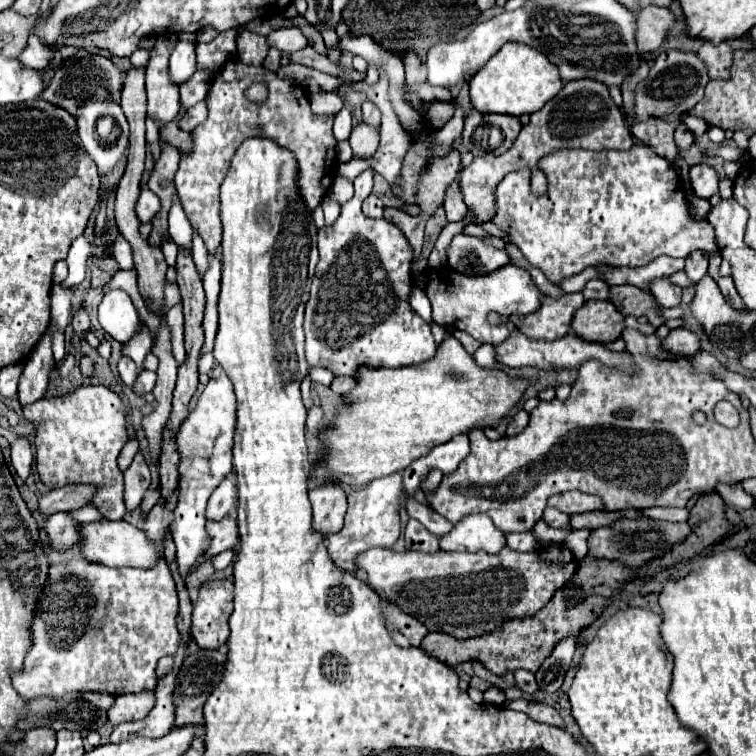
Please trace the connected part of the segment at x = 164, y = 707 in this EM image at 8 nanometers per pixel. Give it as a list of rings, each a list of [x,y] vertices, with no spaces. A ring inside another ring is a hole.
[[[182,638],[178,642],[178,650],[172,658],[174,658],[172,670],[166,672],[154,688],[156,706],[152,708],[152,712],[142,722],[128,722],[128,724],[120,724],[118,728],[114,728],[114,732],[110,736],[112,744],[130,740],[136,736],[164,736],[164,732],[170,732],[170,728],[174,726],[174,712],[176,712],[174,684],[176,684],[176,676],[182,666],[182,660],[186,658],[186,642]]]

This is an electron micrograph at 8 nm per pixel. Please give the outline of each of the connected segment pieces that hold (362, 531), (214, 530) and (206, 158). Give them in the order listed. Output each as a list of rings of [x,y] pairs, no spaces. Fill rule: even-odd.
[[[390,474],[386,478],[380,478],[376,482],[370,482],[362,490],[354,490],[348,494],[348,512],[346,520],[340,532],[326,536],[326,548],[330,558],[336,562],[336,566],[354,572],[354,558],[360,552],[366,552],[374,546],[390,548],[398,536],[400,536],[400,510],[402,504],[402,476]]]
[[[224,516],[222,520],[208,520],[206,524],[208,528],[208,534],[212,536],[212,544],[208,548],[208,552],[196,562],[196,566],[204,560],[204,558],[210,558],[210,556],[216,556],[228,548],[234,548],[238,544],[238,526],[236,526],[236,518],[232,516]]]
[[[238,58],[228,60],[228,64],[222,66],[222,70],[214,76],[208,98],[208,118],[204,124],[196,126],[194,136],[194,152],[190,156],[182,156],[180,168],[176,172],[174,184],[182,202],[182,208],[196,232],[200,232],[208,252],[216,252],[222,238],[222,224],[220,224],[220,200],[218,200],[218,188],[224,180],[230,160],[236,152],[236,148],[248,138],[256,136],[256,126],[262,126],[264,130],[258,132],[262,136],[268,136],[276,140],[280,146],[294,152],[298,166],[300,166],[300,190],[310,210],[318,206],[318,202],[326,196],[328,186],[332,184],[332,178],[328,178],[326,170],[326,156],[328,150],[334,150],[336,138],[332,134],[332,116],[316,116],[310,110],[308,104],[308,92],[304,92],[302,86],[296,86],[292,82],[276,78],[272,70],[266,70],[262,66],[246,66]],[[252,82],[266,82],[268,84],[268,98],[260,104],[248,102],[244,98],[244,90]]]

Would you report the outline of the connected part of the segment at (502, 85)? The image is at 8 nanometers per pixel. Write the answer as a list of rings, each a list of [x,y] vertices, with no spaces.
[[[510,42],[504,44],[504,48],[500,48],[500,52],[496,52],[496,56],[492,56],[492,60],[488,60],[488,64],[474,74],[470,80],[470,100],[472,108],[478,112],[498,112],[518,118],[540,110],[560,88],[562,80],[544,54],[524,44]]]

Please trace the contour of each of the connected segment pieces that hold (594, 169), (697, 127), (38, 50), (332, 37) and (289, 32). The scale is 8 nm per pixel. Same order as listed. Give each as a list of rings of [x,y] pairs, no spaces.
[[[636,144],[630,150],[602,152],[562,148],[546,154],[538,162],[538,170],[542,170],[548,178],[548,192],[544,196],[532,196],[530,168],[510,172],[496,186],[496,212],[490,222],[498,226],[506,238],[518,246],[524,258],[534,268],[540,268],[552,284],[560,284],[564,278],[580,274],[588,266],[644,266],[660,254],[686,258],[694,250],[708,254],[718,252],[712,224],[708,220],[694,220],[690,216],[686,194],[672,164],[646,144]]]
[[[684,116],[682,118],[683,123],[688,126],[688,130],[692,130],[692,134],[695,137],[702,136],[706,130],[708,130],[708,124],[704,124],[700,118],[694,118],[694,116]]]
[[[34,34],[28,38],[28,46],[22,50],[22,54],[18,56],[20,64],[24,64],[26,68],[44,68],[50,60],[52,60],[52,48],[48,48],[46,44],[40,42],[40,38],[36,38]]]
[[[313,24],[315,28],[319,30],[321,33],[324,43],[328,48],[338,50],[338,35],[336,34],[335,30],[330,30],[324,26],[324,24]]]
[[[278,28],[266,36],[268,46],[278,48],[280,52],[294,52],[308,46],[308,40],[302,36],[298,28]]]

